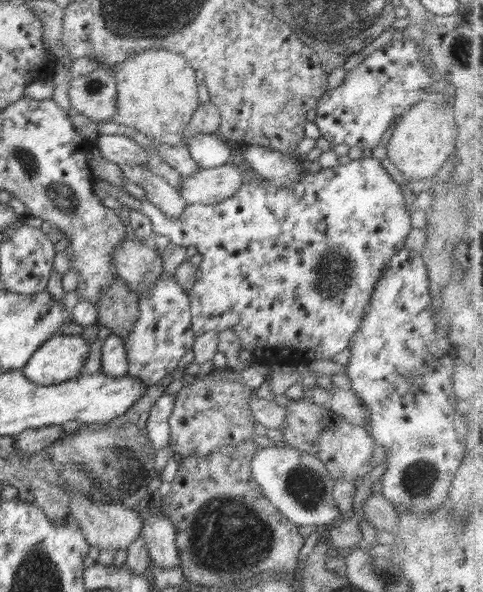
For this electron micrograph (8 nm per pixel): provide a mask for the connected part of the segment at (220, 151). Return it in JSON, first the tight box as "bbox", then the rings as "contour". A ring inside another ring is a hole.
{"bbox":[185,133,233,168],"contour":[[[199,133],[185,145],[200,168],[215,168],[233,161],[231,148],[218,134]]]}

